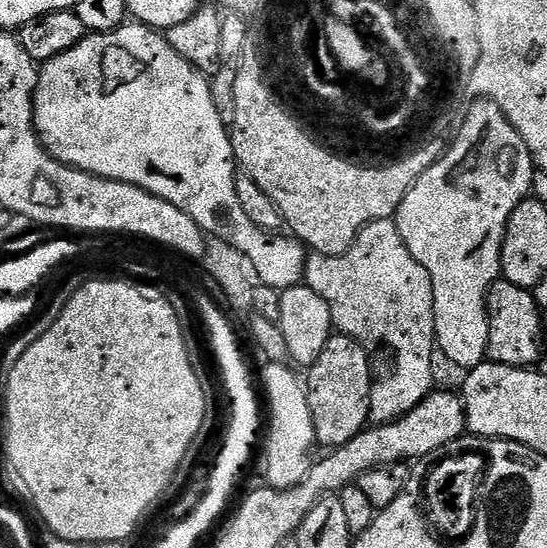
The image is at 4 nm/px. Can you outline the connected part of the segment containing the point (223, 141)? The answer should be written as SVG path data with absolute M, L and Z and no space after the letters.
M128 22L112 32L88 34L81 42L77 42L77 46L73 46L73 50L65 50L65 54L57 54L57 58L46 61L39 68L39 81L35 87L35 133L41 137L43 147L54 160L60 160L62 164L68 164L71 168L79 168L83 172L88 172L90 176L101 176L105 180L120 180L122 184L132 184L177 206L177 210L185 210L185 214L189 214L189 218L193 218L193 222L197 222L197 226L208 237L228 243L229 246L236 247L242 254L245 254L245 257L249 258L257 268L262 287L284 290L304 283L309 259L308 249L294 238L288 238L286 235L283 237L283 234L274 236L263 232L257 226L253 226L245 210L241 210L241 201L237 198L237 186L235 185L237 165L235 151L231 145L231 134L228 125L223 123L221 114L213 102L208 77L198 72L193 66L189 66L189 62L185 62L185 58L177 54L177 50L169 46L166 35L162 31L148 28L146 24Z

